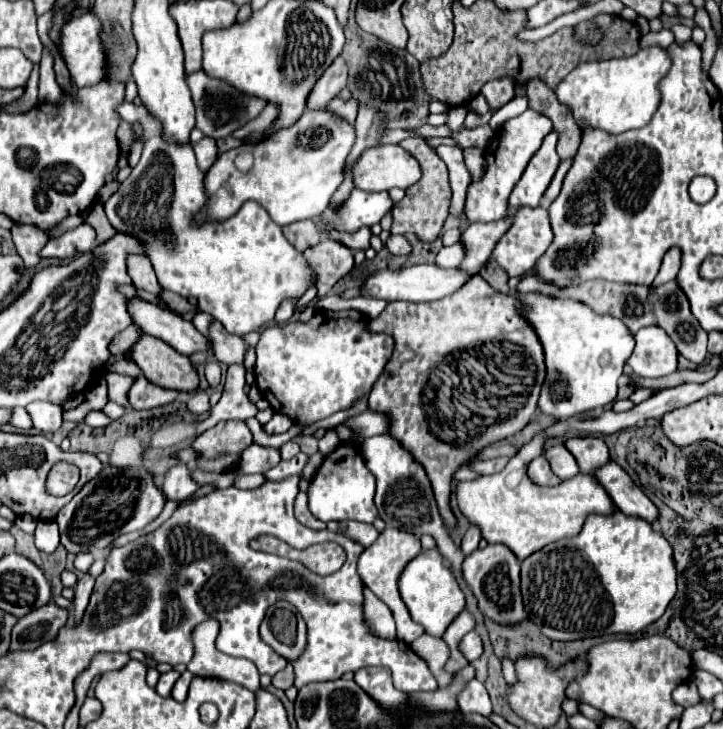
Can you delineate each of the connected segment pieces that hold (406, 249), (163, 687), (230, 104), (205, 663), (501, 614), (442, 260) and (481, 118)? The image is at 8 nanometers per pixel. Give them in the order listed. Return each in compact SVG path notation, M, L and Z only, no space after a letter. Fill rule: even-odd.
M389 236L389 240L385 242L385 248L391 254L401 254L401 256L407 256L411 252L411 246L409 242L405 242L403 236Z
M169 670L169 672L161 674L155 690L157 690L161 696L169 696L169 694L171 694L171 688L173 688L173 684L175 684L175 680L177 680L179 676L181 676L181 674L179 674L177 670Z
M197 70L197 74L187 74L187 84L195 102L195 110L197 110L197 128L211 138L227 138L231 136L237 128L245 126L249 120L257 118L263 108L267 106L267 102L263 102L261 98L255 98L251 94L239 94L239 90L235 90L233 86L227 86L227 82L219 82L219 78L211 78L209 74L205 74L203 70Z
M215 620L201 622L195 628L195 634L191 634L195 654L193 660L187 664L187 670L193 672L195 676L237 682L249 690L257 690L261 684L259 684L259 672L255 664L245 658L233 658L221 654L215 648L217 632L219 632L219 624Z
M487 544L485 548L471 552L463 562L463 578L473 590L479 610L495 622L515 624L527 616L519 592L519 560L505 544Z
M453 244L453 246L443 246L435 258L435 264L439 268L457 268L459 262L463 260L463 244Z
M488 111L485 114L477 114L477 112L469 112L467 118L465 118L465 126L467 128L477 128L477 126L483 126L487 124L492 118L494 112Z

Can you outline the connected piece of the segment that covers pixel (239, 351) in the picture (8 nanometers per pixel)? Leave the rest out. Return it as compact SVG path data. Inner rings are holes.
M211 320L209 338L211 338L211 344L213 344L213 354L219 362L223 362L227 366L243 362L247 344L243 342L241 336L227 334L227 330L223 330L223 326L219 326L219 322Z

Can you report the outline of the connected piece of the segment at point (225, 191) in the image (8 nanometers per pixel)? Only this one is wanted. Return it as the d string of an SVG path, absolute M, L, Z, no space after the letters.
M305 110L303 116L293 126L283 128L283 130L275 132L273 136L253 144L251 152L255 156L255 162L253 162L253 168L249 172L239 172L233 164L235 156L239 154L239 148L223 152L217 158L217 162L209 168L209 172L205 174L205 194L209 196L209 200L193 216L195 224L223 222L223 220L231 218L233 214L237 214L239 208L249 200L263 206L267 210L267 214L271 216L271 220L277 222L277 226L287 226L287 224L293 224L297 220L307 220L307 218L321 214L329 206L333 192L343 182L343 164L351 152L353 142L355 142L353 126L347 124L343 118L339 118L327 110Z

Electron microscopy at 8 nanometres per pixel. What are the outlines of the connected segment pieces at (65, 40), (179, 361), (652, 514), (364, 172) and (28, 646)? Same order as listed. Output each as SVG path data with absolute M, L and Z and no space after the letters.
M85 10L77 18L73 18L61 32L63 58L67 60L71 80L81 88L99 84L99 82L103 82L107 78L107 52L103 50L101 34L103 34L103 26L101 26L99 18L95 18L95 14L91 10Z
M145 334L133 346L131 360L157 386L177 392L195 392L199 388L199 374L191 360L155 336Z
M613 460L607 462L603 468L595 470L595 478L605 486L607 494L625 516L637 516L641 520L647 520L649 524L655 524L659 520L657 506L643 494L639 486L633 484L629 474Z
M377 146L363 150L351 166L355 188L381 192L391 188L409 188L421 178L419 162L401 146Z
M55 602L33 610L15 624L11 634L11 650L35 650L41 644L55 640L67 620L69 610L57 606Z

